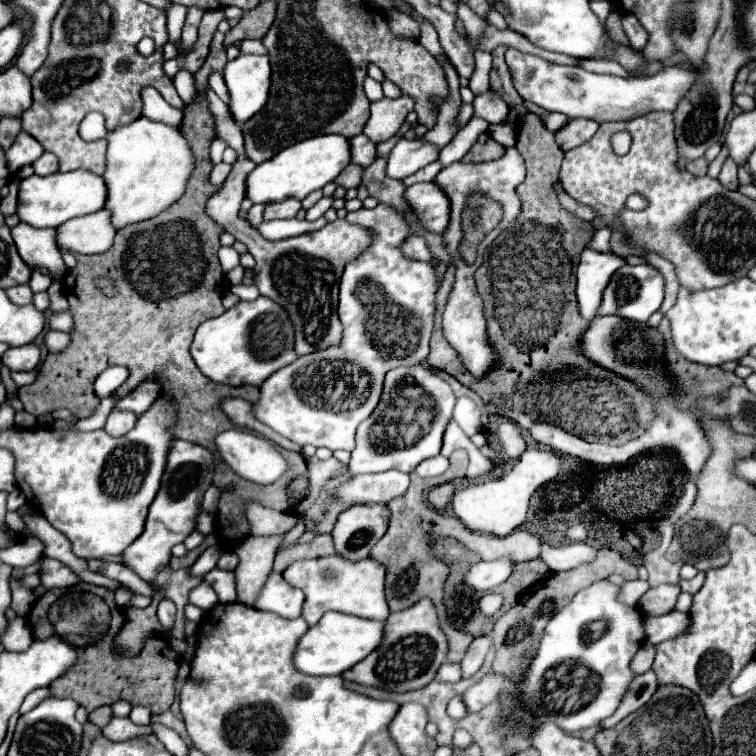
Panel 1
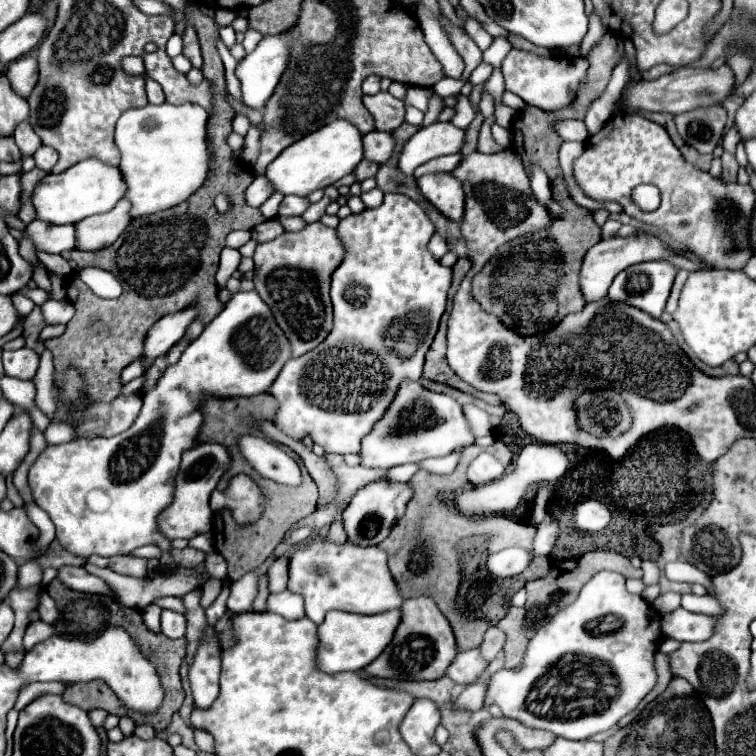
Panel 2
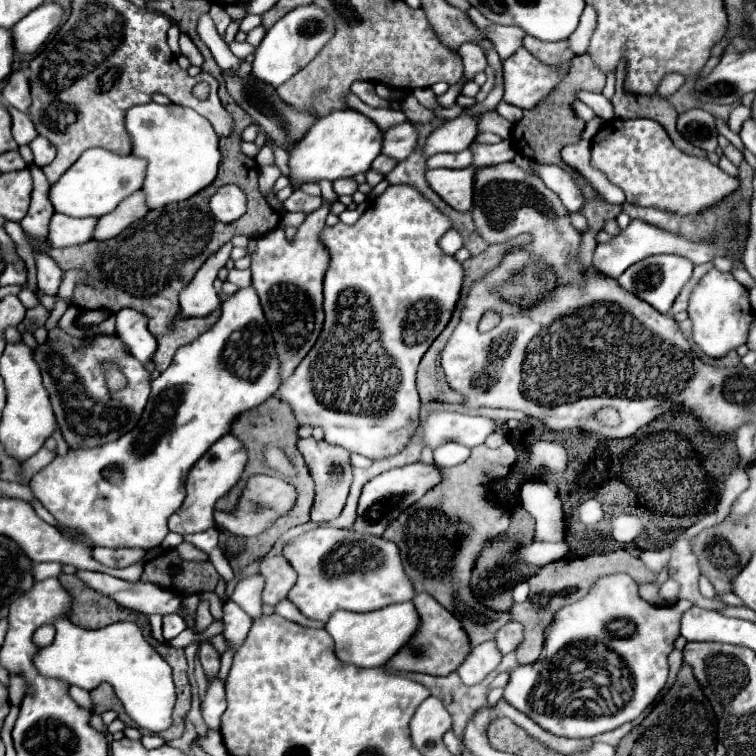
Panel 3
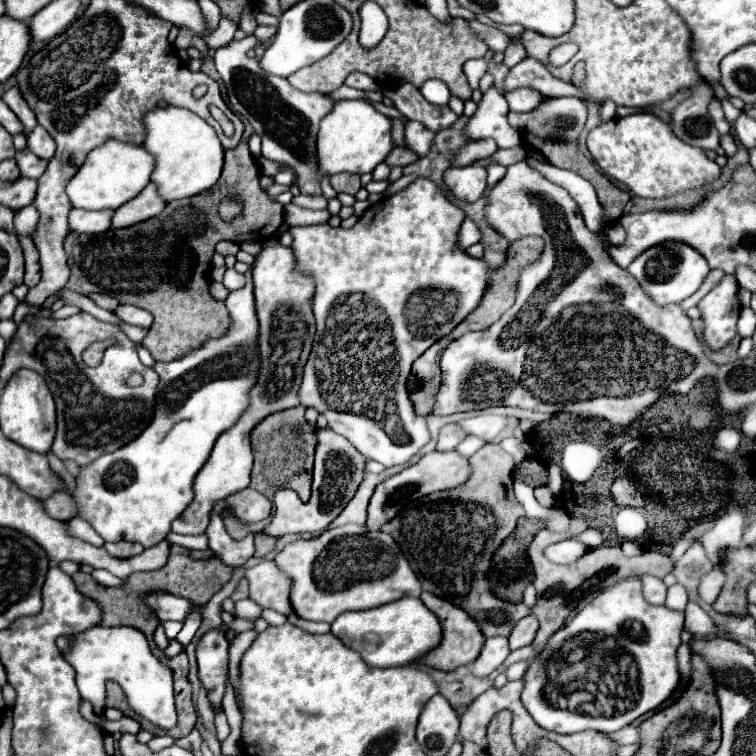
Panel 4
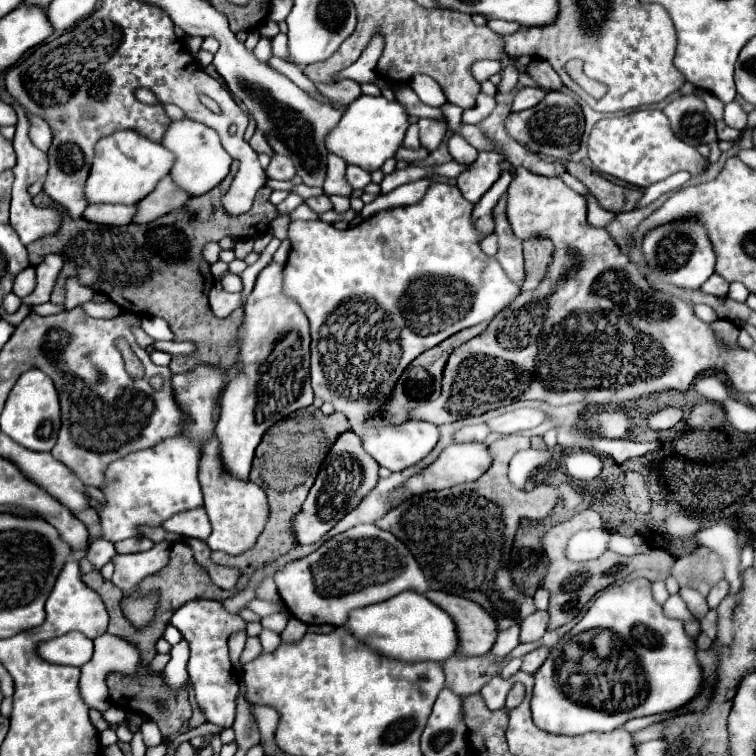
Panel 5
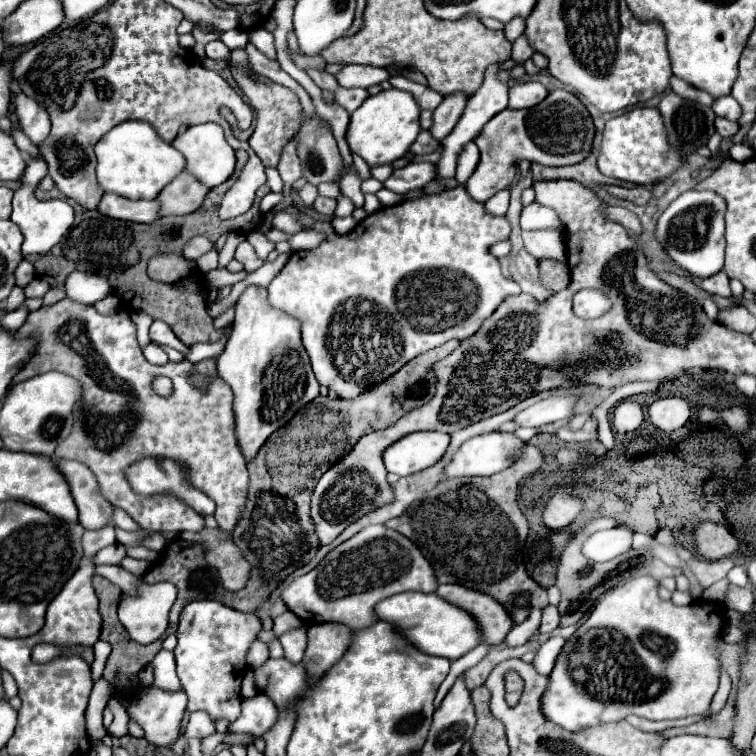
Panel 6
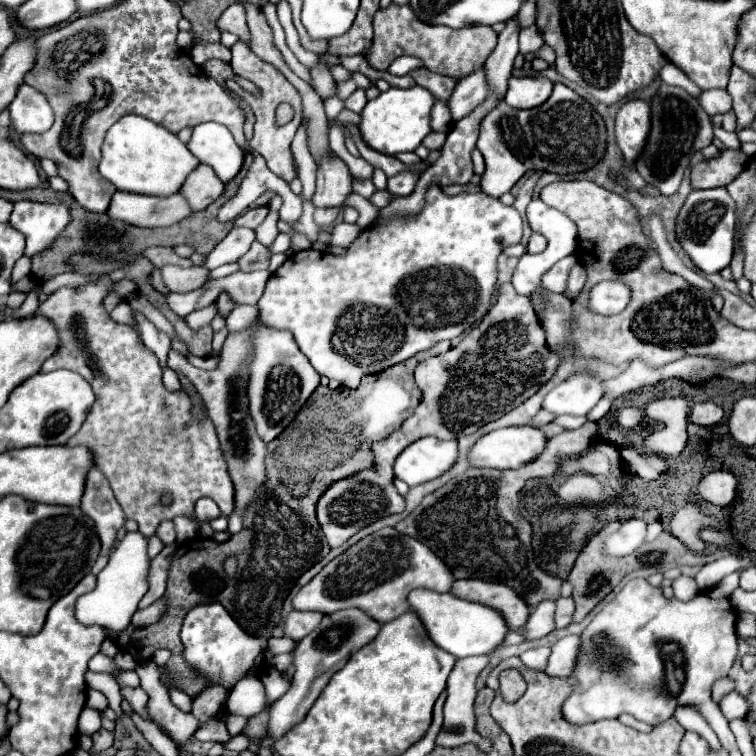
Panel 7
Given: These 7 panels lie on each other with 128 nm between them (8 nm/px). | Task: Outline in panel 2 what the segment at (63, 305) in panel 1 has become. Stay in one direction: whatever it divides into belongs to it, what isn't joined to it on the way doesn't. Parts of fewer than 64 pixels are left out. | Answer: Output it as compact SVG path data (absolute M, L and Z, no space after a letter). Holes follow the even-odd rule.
M36 264L34 266L34 272L32 272L32 280L36 282L38 288L44 288L46 292L50 292L50 280L48 280L48 274L46 274L46 266L44 264Z

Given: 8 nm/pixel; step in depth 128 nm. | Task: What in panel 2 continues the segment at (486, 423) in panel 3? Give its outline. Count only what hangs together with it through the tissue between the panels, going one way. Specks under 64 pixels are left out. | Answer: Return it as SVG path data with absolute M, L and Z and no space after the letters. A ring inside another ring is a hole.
M404 382L402 394L392 402L380 424L362 440L362 466L392 468L406 462L420 462L430 456L446 456L474 444L474 434L464 418L462 406L446 394L422 388L418 382Z

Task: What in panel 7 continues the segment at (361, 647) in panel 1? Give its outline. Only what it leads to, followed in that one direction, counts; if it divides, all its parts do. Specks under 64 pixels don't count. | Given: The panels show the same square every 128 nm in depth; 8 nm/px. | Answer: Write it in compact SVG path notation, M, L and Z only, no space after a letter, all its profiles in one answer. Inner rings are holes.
M418 588L410 592L408 602L410 602L410 608L422 618L432 642L456 658L492 654L504 642L508 634L508 624L500 610L480 602L458 598L452 592L440 594L428 588Z

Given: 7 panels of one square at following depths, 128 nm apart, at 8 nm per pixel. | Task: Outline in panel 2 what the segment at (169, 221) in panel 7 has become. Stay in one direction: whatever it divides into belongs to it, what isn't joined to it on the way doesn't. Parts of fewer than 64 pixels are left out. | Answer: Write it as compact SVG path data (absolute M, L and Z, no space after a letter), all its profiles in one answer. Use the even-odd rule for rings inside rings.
M34 220L28 224L26 234L34 240L36 250L44 250L50 254L60 254L64 250L76 248L76 226L74 224L50 224L42 220Z

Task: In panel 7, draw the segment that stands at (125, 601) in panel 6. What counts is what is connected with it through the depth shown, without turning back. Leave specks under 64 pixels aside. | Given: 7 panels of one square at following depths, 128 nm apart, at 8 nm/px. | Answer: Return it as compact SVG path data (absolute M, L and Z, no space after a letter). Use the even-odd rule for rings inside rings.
M160 598L158 602L154 602L150 608L146 610L138 610L132 618L132 624L136 628L144 628L144 626L150 626L154 624L158 618L160 618L160 612L164 612L164 598Z

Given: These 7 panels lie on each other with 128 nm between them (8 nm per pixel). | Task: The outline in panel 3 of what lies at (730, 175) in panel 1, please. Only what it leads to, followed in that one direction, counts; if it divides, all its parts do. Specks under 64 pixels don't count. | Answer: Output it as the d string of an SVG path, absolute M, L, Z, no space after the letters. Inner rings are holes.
M718 136L718 142L720 142L722 152L724 152L724 154L726 154L726 156L732 160L732 164L736 164L736 166L738 166L738 164L742 162L742 158L744 158L744 156L742 156L742 152L740 152L740 150L738 150L734 144L730 144L730 142L728 142L724 136Z

